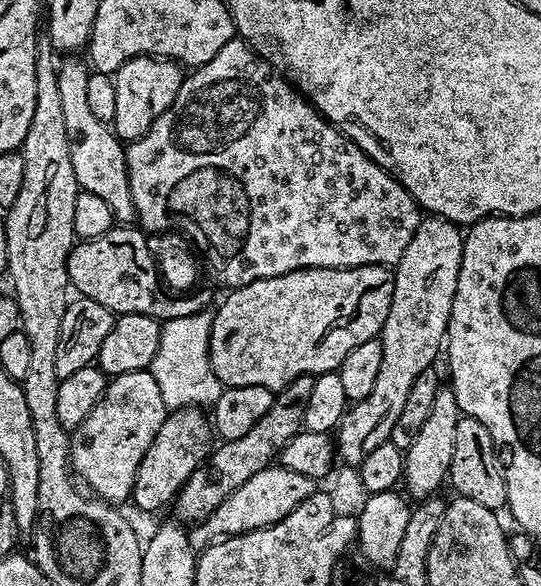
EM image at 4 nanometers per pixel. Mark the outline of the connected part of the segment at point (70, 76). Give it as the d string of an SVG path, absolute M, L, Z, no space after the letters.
M67 57L58 64L57 89L61 92L61 106L65 120L65 133L69 137L69 161L73 161L73 173L80 188L97 197L102 197L113 209L115 222L131 225L136 222L133 193L129 189L127 152L118 135L108 124L97 121L87 104L87 83L89 67L82 58Z

